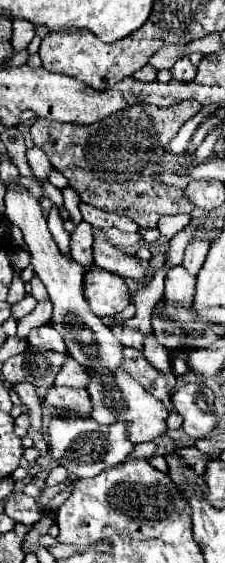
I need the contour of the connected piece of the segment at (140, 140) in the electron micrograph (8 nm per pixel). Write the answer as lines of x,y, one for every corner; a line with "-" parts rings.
182,100
168,108
138,102
90,126
64,124
64,122
38,118
30,128
30,134
34,144
46,152
52,166
68,178
70,186
78,192
82,202
90,206
98,206
108,212
130,216
140,228
156,228
156,222
166,214
182,214
182,212
190,214
194,210
194,204
184,198
184,188
164,184
160,180
158,168
160,168
160,162
164,160
164,148
168,146
172,136
176,136
182,124
186,124
200,110
202,110
202,104
196,100

